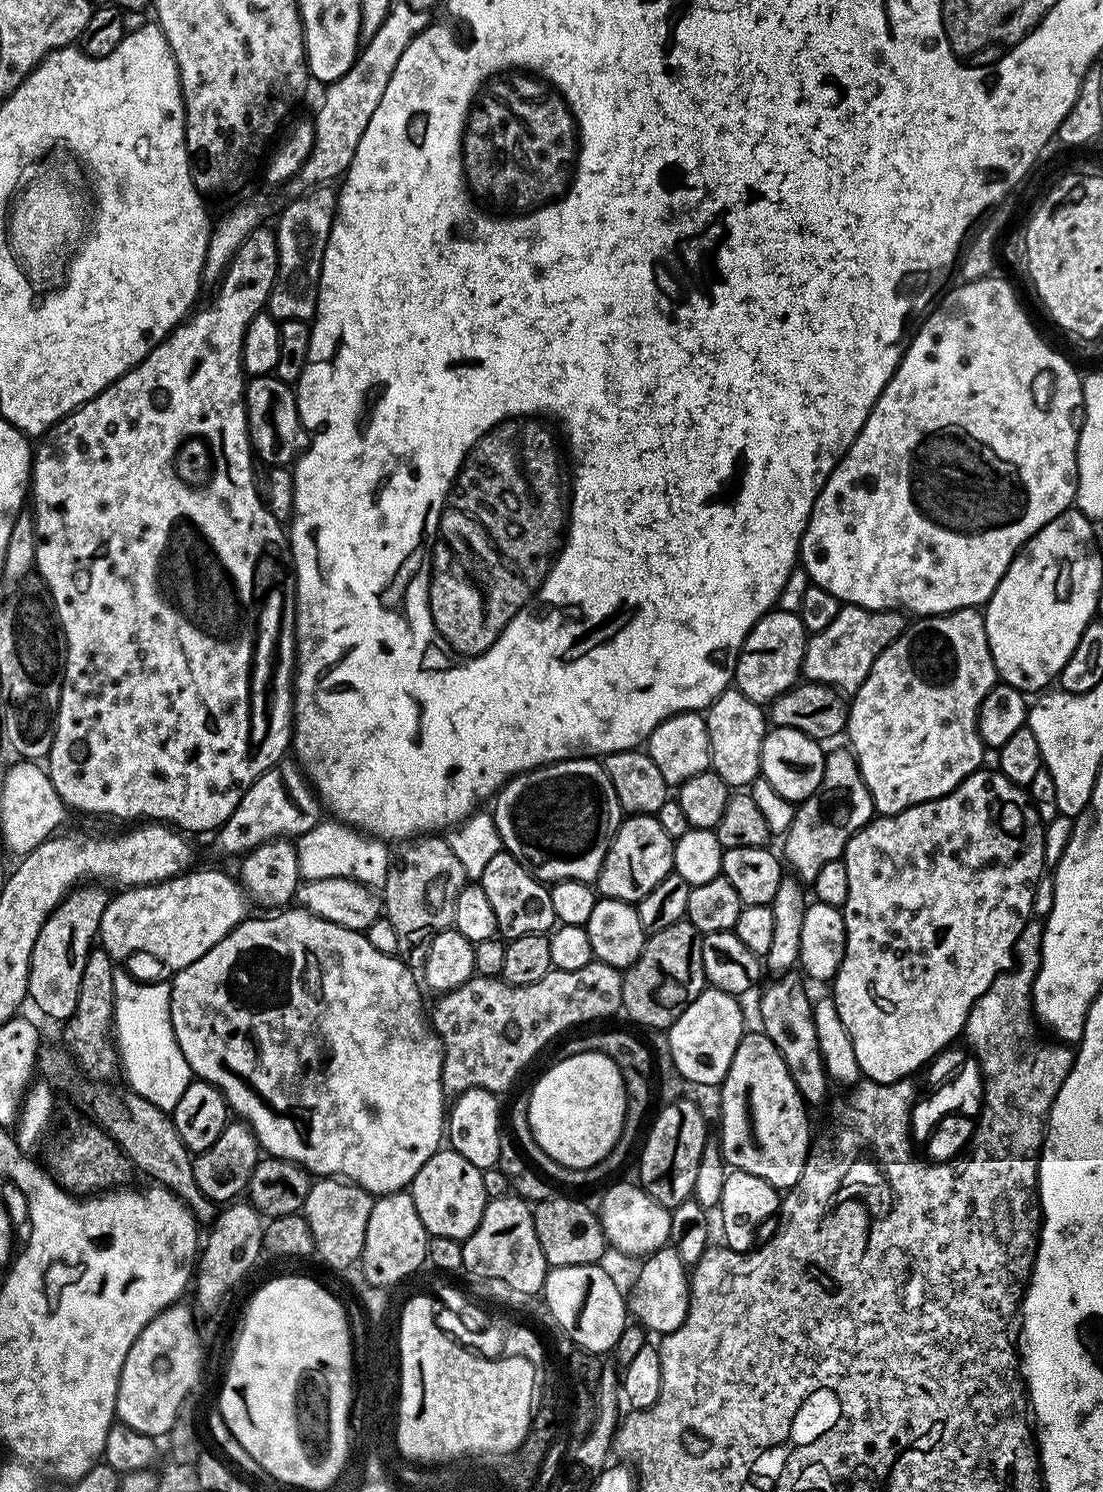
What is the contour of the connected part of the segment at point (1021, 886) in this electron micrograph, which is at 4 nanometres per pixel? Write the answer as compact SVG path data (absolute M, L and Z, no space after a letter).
M984 766L979 772L967 776L950 794L910 806L891 818L873 818L850 838L842 857L846 866L846 879L850 882L842 909L846 922L846 950L831 981L830 998L838 1010L838 1018L842 1018L842 1026L846 1026L846 1034L850 1034L850 1042L854 1042L854 1055L858 1058L861 1073L867 1079L879 1084L895 1084L897 1080L911 1077L911 1072L919 1068L921 1071L939 1052L957 1043L956 1035L959 1037L963 1033L976 1000L986 994L994 978L1009 967L1018 934L1022 934L1032 916L1036 883L1046 870L1044 829L1045 825L1041 823L1027 791L1021 785L1010 782L1010 778L1006 778L999 770L992 769L991 772L988 766Z

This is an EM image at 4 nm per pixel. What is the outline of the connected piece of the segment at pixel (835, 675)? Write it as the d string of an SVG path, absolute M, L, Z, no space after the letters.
M853 604L841 607L838 618L834 618L826 630L809 635L808 645L804 647L803 679L814 684L828 684L844 694L854 694L862 682L866 682L866 674L870 674L870 666L874 666L878 654L893 644L905 627L906 616L901 611L879 612Z

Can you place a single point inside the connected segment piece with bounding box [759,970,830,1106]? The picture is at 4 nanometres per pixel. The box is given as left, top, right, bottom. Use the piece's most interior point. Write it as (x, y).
(786, 1017)

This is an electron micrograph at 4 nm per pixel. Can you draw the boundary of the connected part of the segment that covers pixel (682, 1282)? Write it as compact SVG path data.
M671 1244L664 1245L643 1259L636 1282L632 1288L634 1296L627 1299L629 1313L647 1331L665 1336L681 1328L688 1316L691 1281L688 1266L682 1262L678 1250Z

